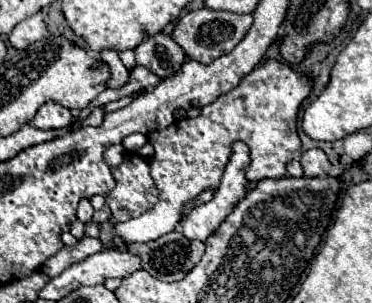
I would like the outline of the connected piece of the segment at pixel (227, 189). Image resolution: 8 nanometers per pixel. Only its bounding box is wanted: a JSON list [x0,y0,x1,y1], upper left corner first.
[181,141,249,241]

